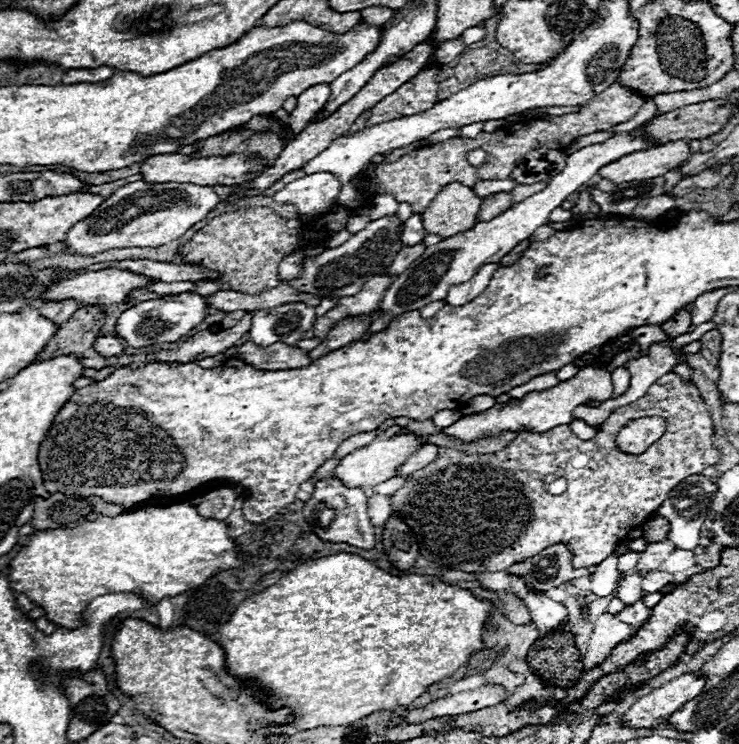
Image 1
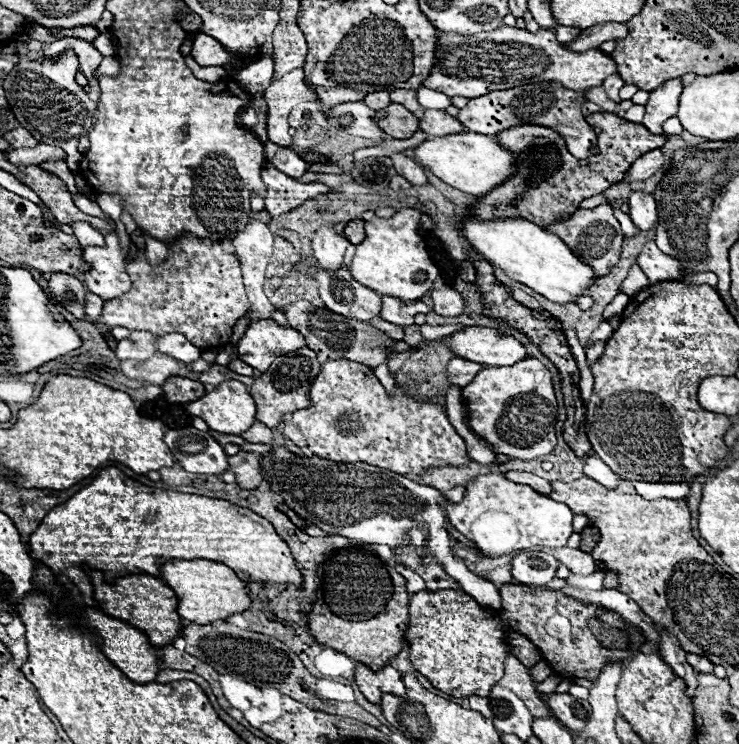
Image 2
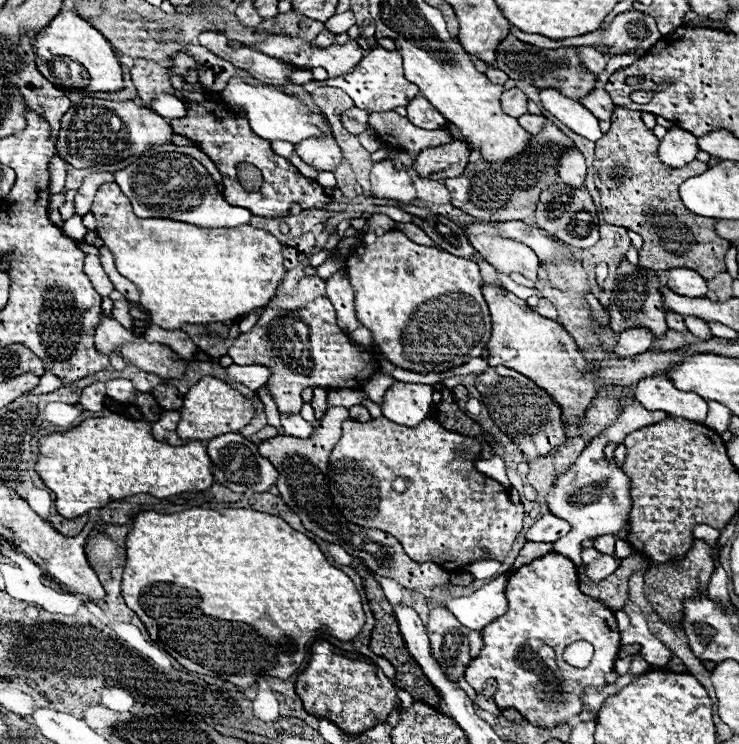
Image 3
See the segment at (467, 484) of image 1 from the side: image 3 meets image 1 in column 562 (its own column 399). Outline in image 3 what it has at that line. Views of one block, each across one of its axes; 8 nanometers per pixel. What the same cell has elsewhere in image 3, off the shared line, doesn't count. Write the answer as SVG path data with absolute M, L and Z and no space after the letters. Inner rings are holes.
M376 418L368 422L346 420L342 424L342 438L330 452L328 478L330 492L338 510L346 520L364 526L376 528L392 534L402 544L404 552L414 562L436 562L444 570L460 570L476 560L504 560L510 552L518 532L522 530L524 508L522 504L512 504L506 488L480 474L474 468L472 442L480 442L450 430L444 430L438 422L426 418L418 428L402 428L386 418ZM464 446L466 452L458 456L454 450ZM396 478L406 480L406 490L400 494L392 490Z

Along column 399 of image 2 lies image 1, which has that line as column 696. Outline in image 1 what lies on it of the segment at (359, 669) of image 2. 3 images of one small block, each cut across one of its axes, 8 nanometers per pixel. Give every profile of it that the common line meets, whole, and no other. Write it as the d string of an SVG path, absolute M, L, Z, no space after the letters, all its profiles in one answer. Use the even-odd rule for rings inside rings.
M698 672L682 674L660 688L654 688L650 694L640 696L638 702L622 716L622 724L630 728L652 728L670 720L670 716L682 708L688 700L700 694L706 684L706 676Z

